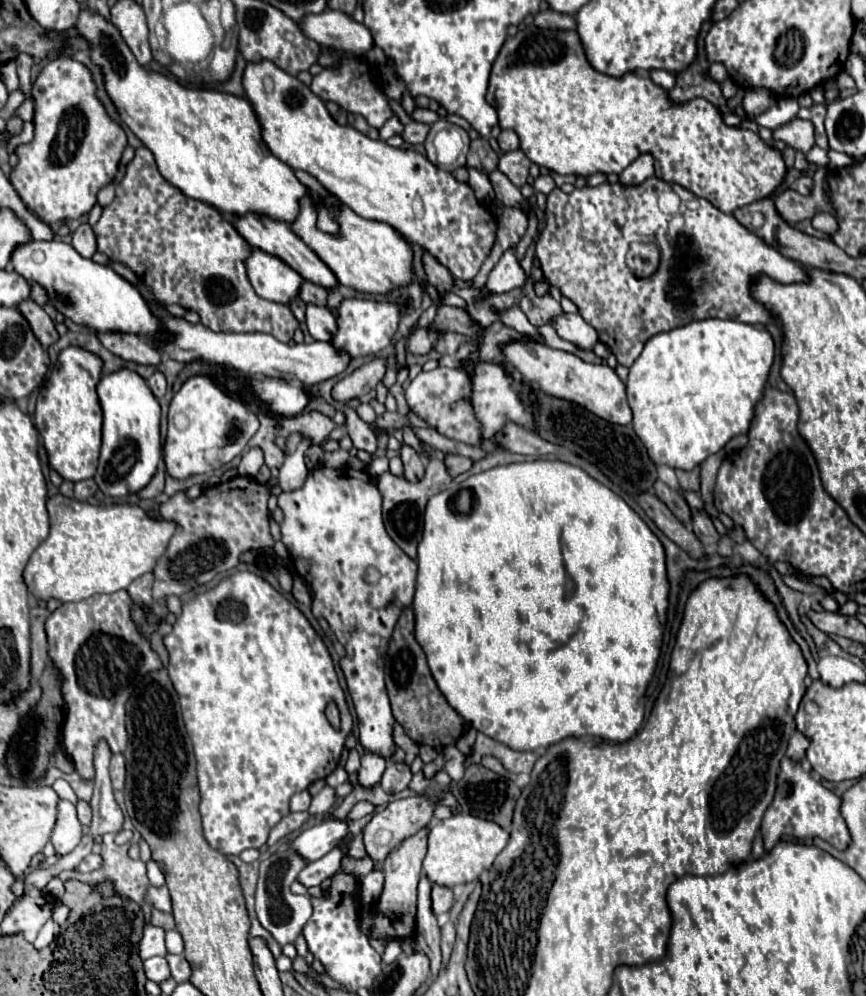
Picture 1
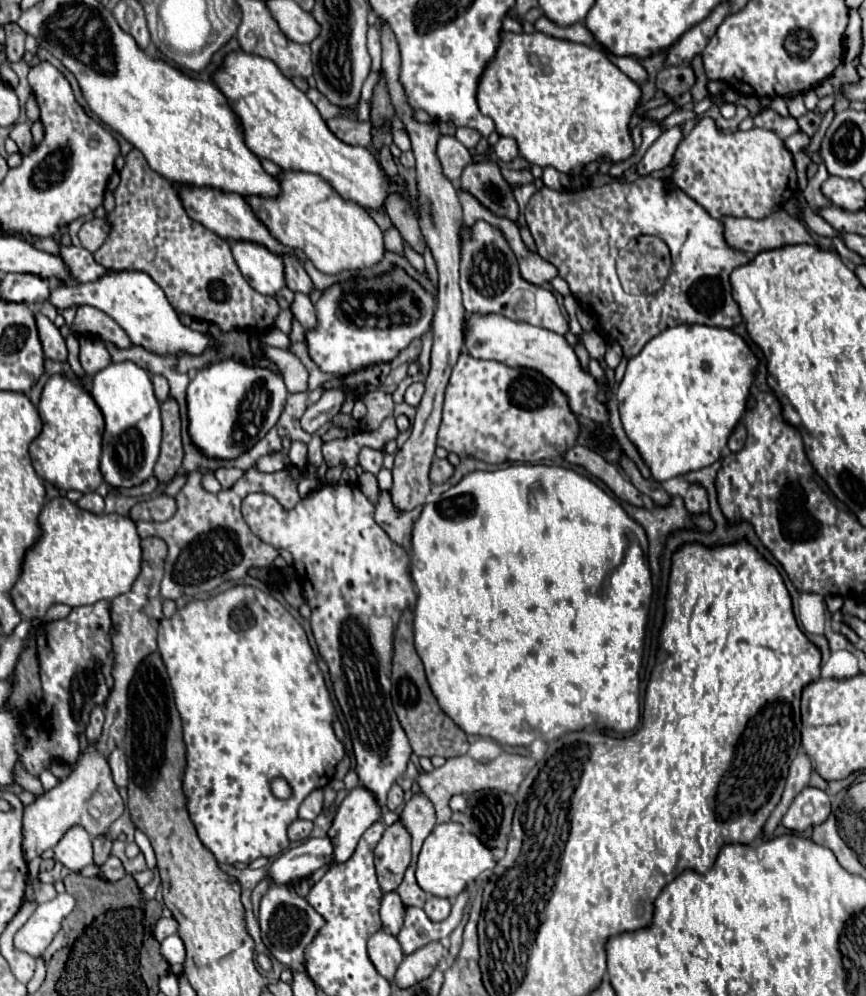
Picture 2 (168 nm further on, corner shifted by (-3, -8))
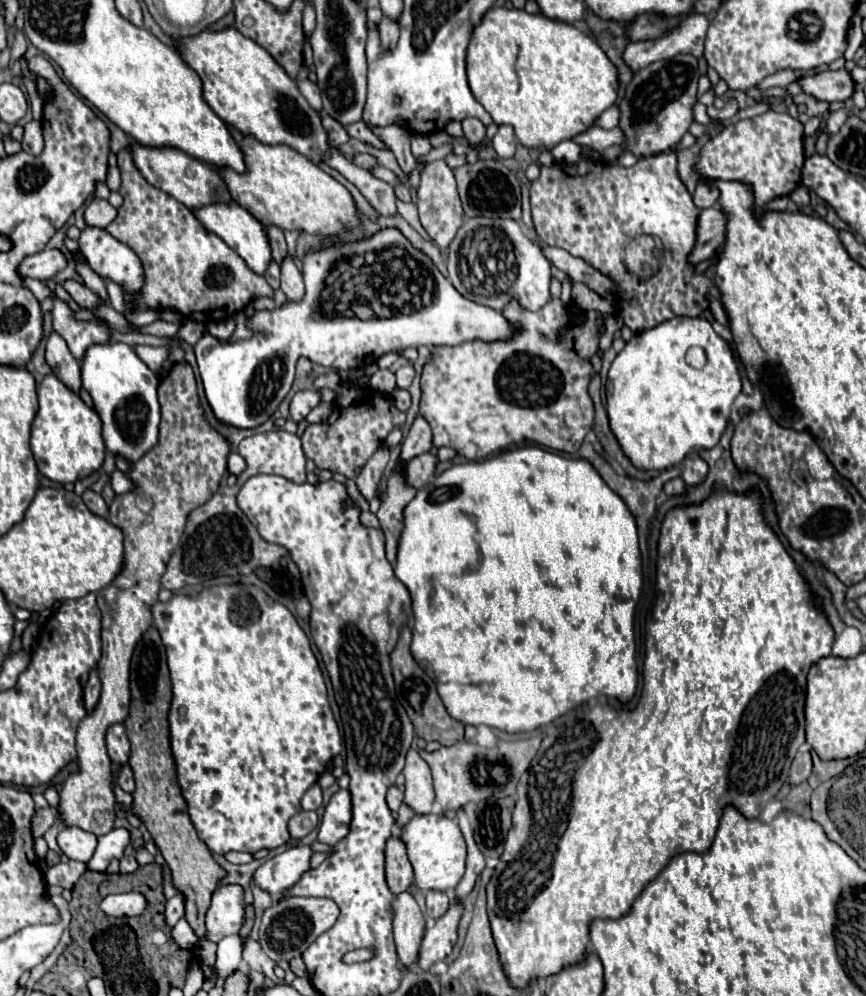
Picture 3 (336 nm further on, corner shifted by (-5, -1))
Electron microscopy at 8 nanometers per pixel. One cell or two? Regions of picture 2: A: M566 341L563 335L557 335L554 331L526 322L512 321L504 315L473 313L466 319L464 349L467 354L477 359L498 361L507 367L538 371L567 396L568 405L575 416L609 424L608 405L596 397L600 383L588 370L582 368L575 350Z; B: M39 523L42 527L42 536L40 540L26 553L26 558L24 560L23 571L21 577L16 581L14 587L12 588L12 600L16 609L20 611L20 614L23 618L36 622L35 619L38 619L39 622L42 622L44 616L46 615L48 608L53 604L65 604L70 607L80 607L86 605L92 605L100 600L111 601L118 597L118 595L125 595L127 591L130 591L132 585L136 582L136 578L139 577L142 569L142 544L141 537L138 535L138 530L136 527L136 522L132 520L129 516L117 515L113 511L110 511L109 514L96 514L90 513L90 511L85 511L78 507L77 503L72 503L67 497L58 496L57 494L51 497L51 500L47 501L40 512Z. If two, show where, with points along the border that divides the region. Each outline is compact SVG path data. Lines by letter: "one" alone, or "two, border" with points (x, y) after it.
A: one
B: one

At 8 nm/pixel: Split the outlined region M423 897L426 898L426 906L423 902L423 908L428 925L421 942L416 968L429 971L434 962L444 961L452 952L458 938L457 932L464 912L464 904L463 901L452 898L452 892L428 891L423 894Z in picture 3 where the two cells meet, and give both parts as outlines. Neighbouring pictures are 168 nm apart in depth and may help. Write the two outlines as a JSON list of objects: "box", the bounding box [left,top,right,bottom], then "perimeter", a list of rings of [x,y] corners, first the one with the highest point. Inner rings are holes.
[{"box":[423,891,452,923],"perimeter":[[[428,891],[423,894],[423,897],[426,898],[426,906],[423,902],[425,919],[434,923],[438,918],[444,916],[448,908],[450,908],[452,892]]]},{"box":[416,898,464,971],"perimeter":[[[452,898],[450,908],[434,923],[428,922],[416,968],[429,971],[434,962],[444,961],[452,952],[458,938],[458,927],[464,912],[463,901]]]}]

